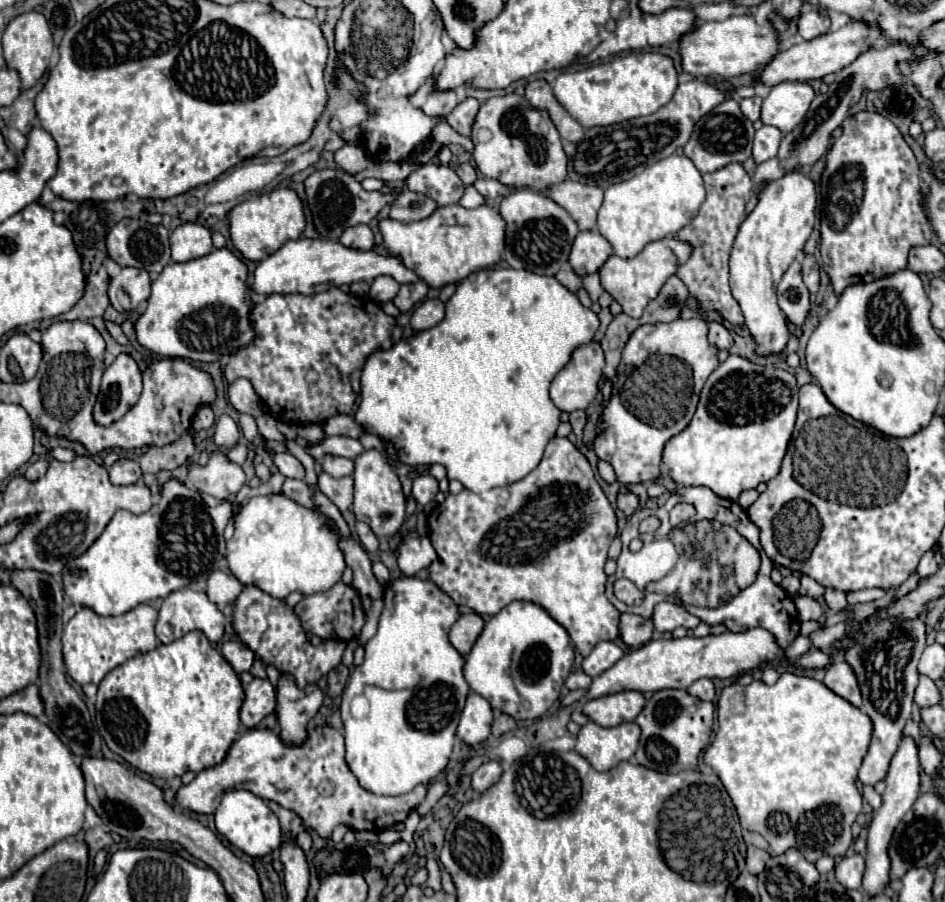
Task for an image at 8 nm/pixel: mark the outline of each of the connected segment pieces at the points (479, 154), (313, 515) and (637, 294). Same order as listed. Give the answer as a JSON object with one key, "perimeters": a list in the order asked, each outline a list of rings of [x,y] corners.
{"perimeters":[[[[505,94],[489,98],[477,114],[471,138],[475,142],[473,160],[479,172],[509,188],[527,186],[535,192],[543,192],[567,178],[567,156],[561,148],[559,132],[551,118],[547,118],[547,112],[541,116],[523,96]]],[[[283,494],[255,496],[235,516],[235,534],[227,542],[227,564],[241,584],[259,586],[273,598],[287,598],[295,590],[305,596],[317,594],[319,590],[329,590],[335,582],[339,582],[347,566],[339,548],[339,540],[341,536],[337,524],[317,508],[301,506]]],[[[667,236],[663,240],[647,244],[641,254],[637,254],[635,258],[629,258],[629,260],[623,260],[623,258],[613,254],[607,260],[607,266],[603,266],[603,270],[599,272],[601,284],[621,304],[621,308],[623,308],[623,312],[627,316],[639,318],[643,314],[645,306],[659,294],[659,290],[665,284],[665,280],[669,276],[673,276],[683,262],[689,260],[691,252],[693,252],[693,246],[689,242],[677,240],[673,236]]]]}

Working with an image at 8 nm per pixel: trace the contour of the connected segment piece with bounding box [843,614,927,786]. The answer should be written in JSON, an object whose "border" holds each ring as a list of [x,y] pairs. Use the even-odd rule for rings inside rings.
{"border":[[[925,614],[913,620],[887,616],[887,618],[873,622],[853,642],[853,646],[843,652],[845,662],[853,668],[859,688],[861,688],[861,696],[863,696],[861,710],[873,722],[871,744],[869,744],[869,750],[859,770],[859,780],[863,784],[875,786],[879,780],[885,778],[889,770],[889,762],[893,754],[897,752],[905,722],[913,708],[913,694],[915,694],[917,680],[919,680],[917,662],[925,646],[927,646],[925,644]]]}

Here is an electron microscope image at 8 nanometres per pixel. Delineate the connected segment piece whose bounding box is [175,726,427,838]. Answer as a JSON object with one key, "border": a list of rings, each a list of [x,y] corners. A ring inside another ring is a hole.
{"border":[[[331,726],[309,730],[307,742],[293,748],[283,746],[273,730],[247,730],[233,742],[223,762],[201,770],[193,782],[177,790],[175,806],[195,814],[213,814],[229,790],[249,790],[263,800],[275,800],[295,810],[303,818],[303,824],[321,838],[329,838],[337,824],[345,824],[351,830],[381,832],[403,822],[427,794],[427,786],[423,784],[399,796],[377,796],[365,790],[345,762],[343,736]]]}

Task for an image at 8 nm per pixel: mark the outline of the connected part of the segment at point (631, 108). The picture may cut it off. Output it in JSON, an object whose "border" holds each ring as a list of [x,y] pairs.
{"border":[[[631,52],[617,56],[605,64],[559,74],[553,84],[553,94],[581,126],[591,128],[649,116],[671,100],[675,88],[677,70],[669,56],[663,56],[659,52]]]}

